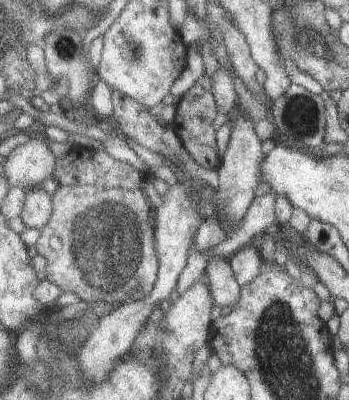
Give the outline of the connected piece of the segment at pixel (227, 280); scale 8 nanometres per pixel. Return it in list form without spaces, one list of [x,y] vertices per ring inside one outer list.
[[[212,258],[207,267],[206,279],[212,289],[216,305],[234,307],[240,301],[244,287],[240,285],[229,258]]]

